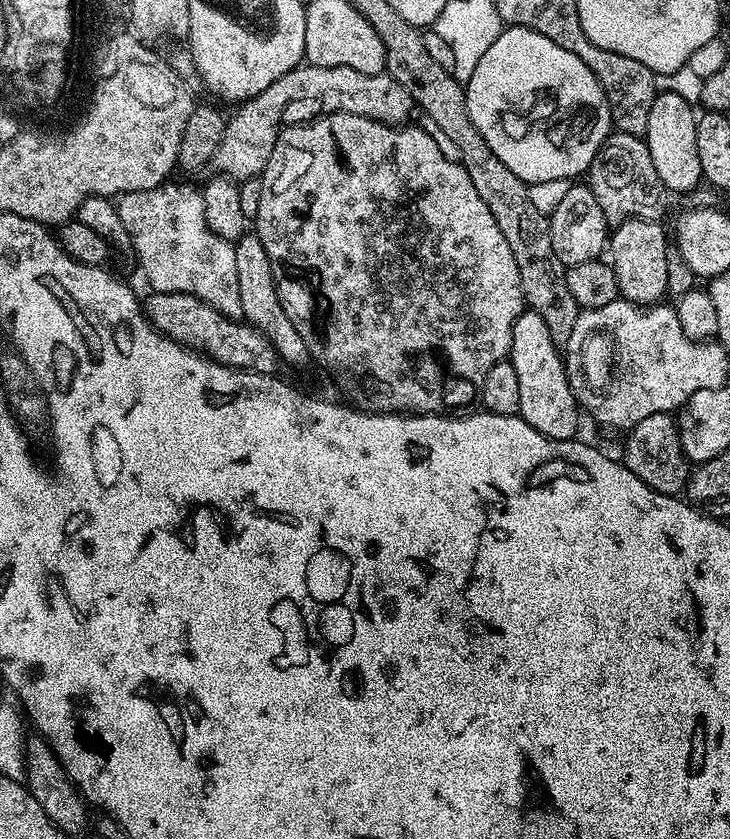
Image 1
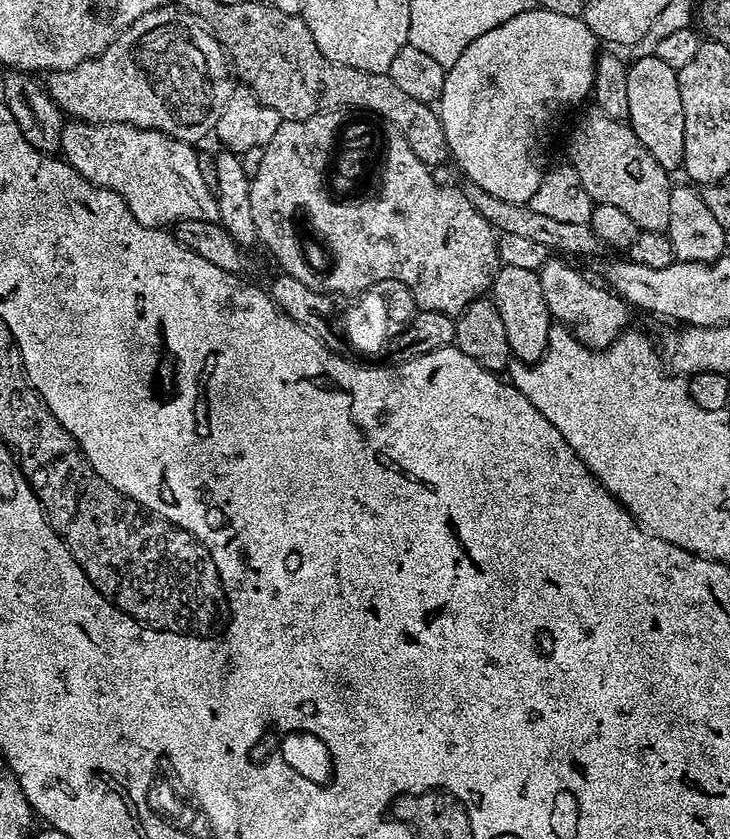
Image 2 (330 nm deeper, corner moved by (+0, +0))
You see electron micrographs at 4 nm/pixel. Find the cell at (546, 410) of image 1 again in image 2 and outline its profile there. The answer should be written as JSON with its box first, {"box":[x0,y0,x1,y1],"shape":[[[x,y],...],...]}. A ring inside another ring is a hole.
{"box":[491,265,554,364],"shape":[[[503,265],[492,279],[491,299],[506,326],[506,338],[510,342],[513,357],[521,364],[534,364],[541,360],[548,350],[548,339],[554,321],[542,295],[539,271],[531,272],[521,267]]]}

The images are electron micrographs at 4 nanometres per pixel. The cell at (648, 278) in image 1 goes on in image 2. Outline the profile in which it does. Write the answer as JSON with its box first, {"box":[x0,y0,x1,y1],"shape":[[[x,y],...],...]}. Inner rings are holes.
{"box":[568,111,673,233],"shape":[[[593,111],[593,116],[588,116],[572,132],[572,141],[568,144],[568,152],[572,155],[570,167],[576,171],[578,178],[582,178],[582,186],[586,194],[596,204],[613,204],[618,210],[630,214],[634,218],[637,229],[645,232],[663,233],[670,222],[670,194],[673,181],[668,181],[669,173],[640,144],[640,140],[632,132],[627,123],[605,116],[603,112]]]}

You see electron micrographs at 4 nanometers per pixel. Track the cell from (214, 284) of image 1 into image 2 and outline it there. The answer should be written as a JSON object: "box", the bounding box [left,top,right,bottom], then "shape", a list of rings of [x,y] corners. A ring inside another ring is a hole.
{"box":[60,122,220,226],"shape":[[[68,122],[62,130],[60,147],[63,159],[72,165],[73,170],[96,187],[117,192],[128,203],[130,214],[134,214],[138,222],[149,226],[172,226],[178,220],[220,219],[214,192],[206,188],[198,170],[197,149],[185,140],[175,140],[161,132],[129,124]]]}

